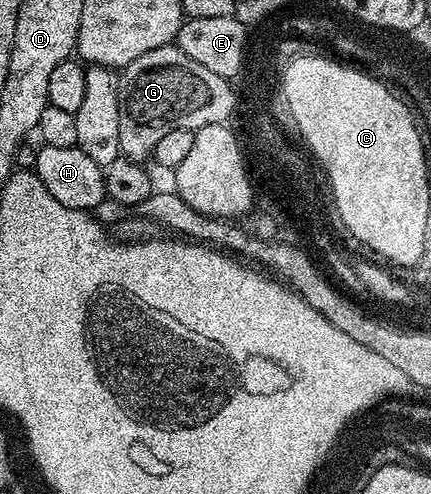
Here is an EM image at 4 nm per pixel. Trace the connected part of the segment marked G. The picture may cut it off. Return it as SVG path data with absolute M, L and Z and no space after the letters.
M177 44L156 47L156 51L140 55L140 59L120 73L121 156L139 163L145 162L153 154L156 143L160 143L160 138L168 135L168 131L176 131L176 127L196 130L221 125L231 114L231 104L230 88L208 72L208 67L184 55Z

